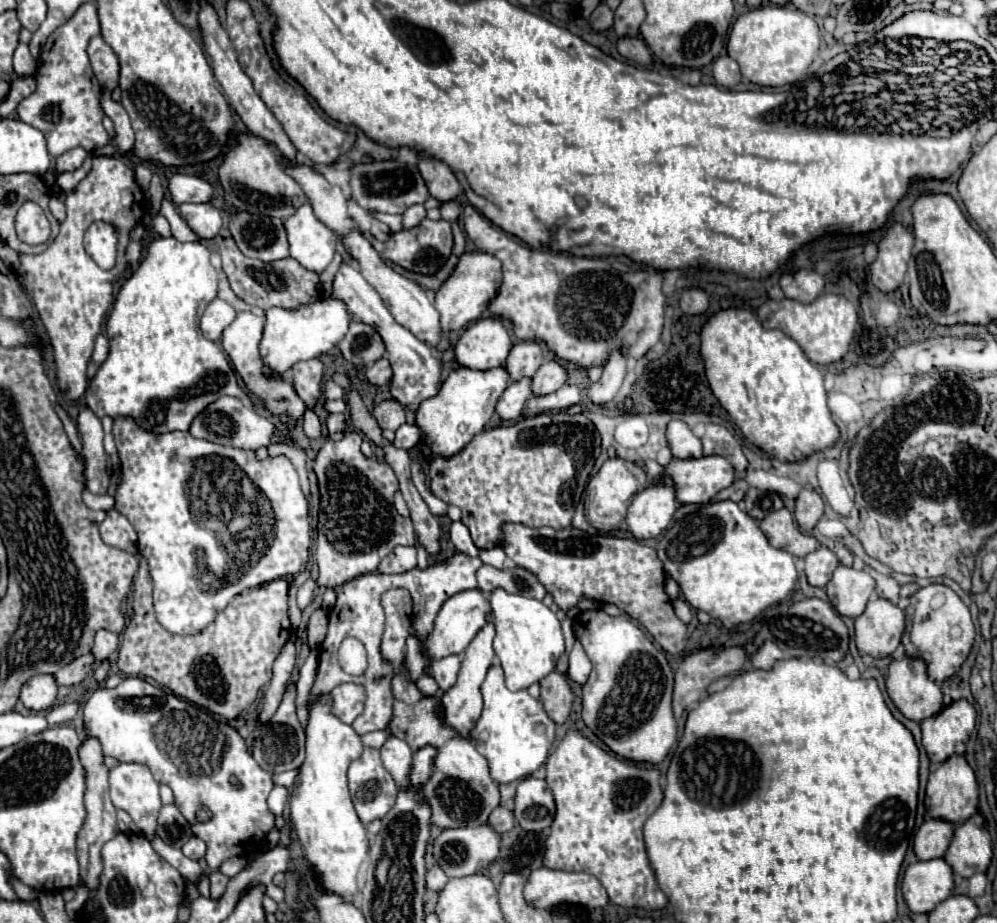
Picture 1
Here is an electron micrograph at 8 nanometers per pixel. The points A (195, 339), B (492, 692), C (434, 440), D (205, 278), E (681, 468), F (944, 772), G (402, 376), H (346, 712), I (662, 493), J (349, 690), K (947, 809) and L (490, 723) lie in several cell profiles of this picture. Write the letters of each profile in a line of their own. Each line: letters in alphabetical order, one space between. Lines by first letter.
A D
B L
C
E
F K
G
H J
I

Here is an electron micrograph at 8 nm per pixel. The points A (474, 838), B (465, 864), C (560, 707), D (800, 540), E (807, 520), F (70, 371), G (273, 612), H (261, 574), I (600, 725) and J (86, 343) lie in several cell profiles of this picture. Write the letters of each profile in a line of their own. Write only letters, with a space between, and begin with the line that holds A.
A B
C
D
E
F J
G
H
I

